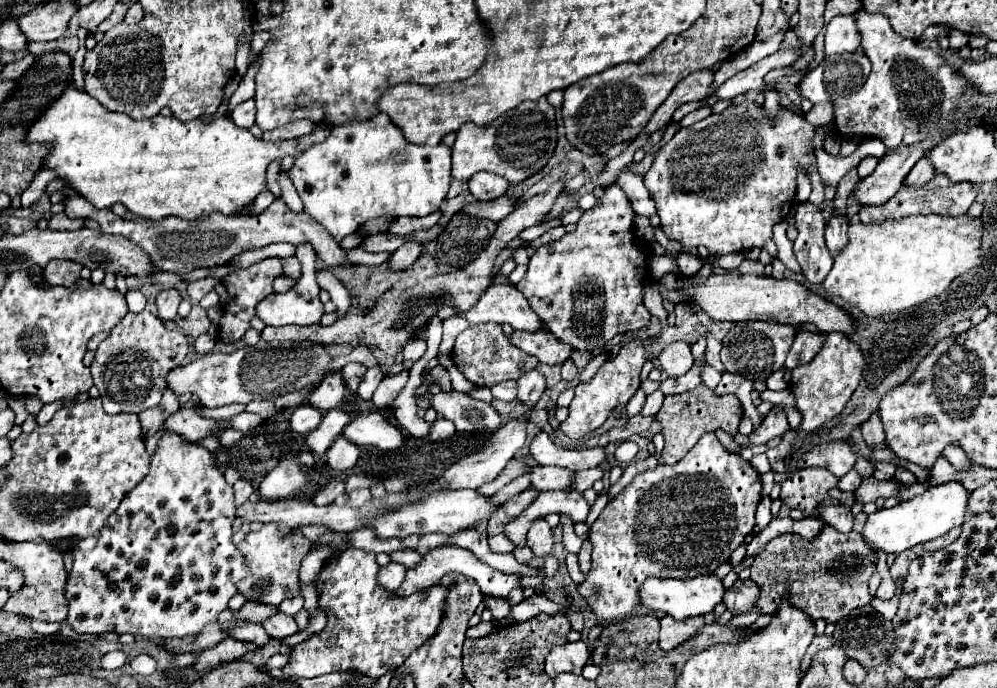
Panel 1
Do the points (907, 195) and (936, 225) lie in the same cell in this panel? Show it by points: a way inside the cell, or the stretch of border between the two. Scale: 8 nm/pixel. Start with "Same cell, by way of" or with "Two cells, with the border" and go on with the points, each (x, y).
Two cells, with the border (861, 223), (871, 224), (886, 220), (902, 219), (903, 217), (908, 217), (909, 215), (935, 214), (949, 217), (960, 217), (961, 215), (967, 214)

